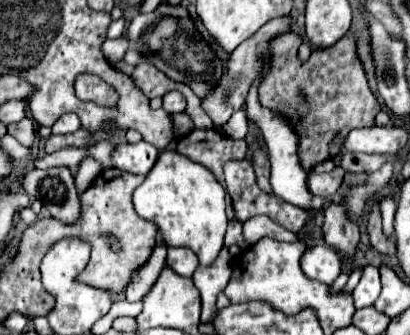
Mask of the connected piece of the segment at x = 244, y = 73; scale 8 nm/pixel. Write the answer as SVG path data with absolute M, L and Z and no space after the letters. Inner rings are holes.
M283 16L283 18L275 18L275 20L271 20L267 26L259 28L259 32L255 32L251 38L247 38L243 44L239 44L239 46L235 48L235 52L233 52L233 56L231 56L231 60L229 60L229 64L227 64L227 70L225 70L225 74L223 74L223 80L215 86L215 90L211 92L211 96L207 96L207 98L203 100L203 108L205 108L205 112L211 116L215 128L221 130L221 126L231 118L231 114L237 112L239 108L243 108L245 98L247 98L247 92L249 92L249 86L251 86L251 82L255 80L255 76L259 74L259 56L269 56L267 48L269 48L271 36L283 34L283 32L287 32L289 28L291 28L289 16L287 16L287 18L285 18L285 16Z

